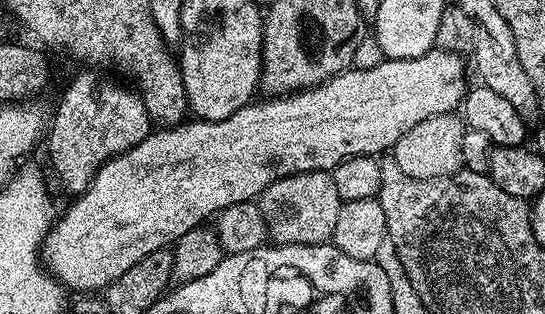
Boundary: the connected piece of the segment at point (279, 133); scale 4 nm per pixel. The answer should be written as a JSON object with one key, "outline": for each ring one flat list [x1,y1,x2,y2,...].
{"outline":[[432,49,421,57,413,57,412,59,384,58,383,62,378,63,373,69,368,71,354,69,342,71,340,75,334,75,332,79,326,79,320,87,311,87,308,91,296,91,293,95,271,97,263,101,267,103,252,101,237,113,233,113,233,117,225,117,225,121,209,121,208,123,184,121,175,124,173,127,152,130,151,134,145,137,145,141,141,141,141,145,137,145,133,149,121,153,117,158,104,163,102,169,93,177,93,181,86,191,72,202,75,204,64,215,62,212,56,218,54,227,43,241,41,248,42,262,45,264,46,270,68,292,102,292,110,283,117,281,117,277,121,277,121,273,125,273,125,269,133,269,133,265,137,265,137,261,141,261,141,257,149,257,149,253,153,253,162,247,171,247,181,237,185,237,185,233,189,233,189,229,204,226,208,220,224,211,229,205,252,202,269,185,273,185,273,181,284,179,290,175,300,175,306,171,326,171,330,173,337,164,354,155,382,156,384,153,390,152,397,140,405,137,405,133,409,133,409,129,413,129,413,125,421,125,421,121,425,121,429,117,452,114,462,104,463,96,469,90,467,71,463,68,463,62,465,62,464,56,455,55,452,51,438,49]]}

